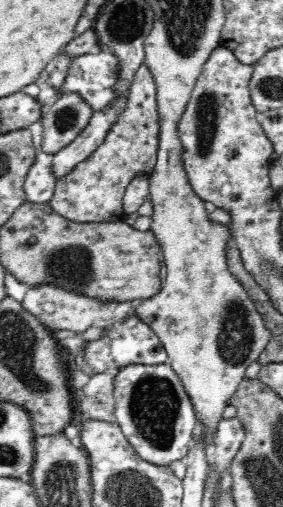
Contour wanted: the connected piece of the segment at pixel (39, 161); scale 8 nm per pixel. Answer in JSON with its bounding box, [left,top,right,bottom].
[24,152,57,203]

